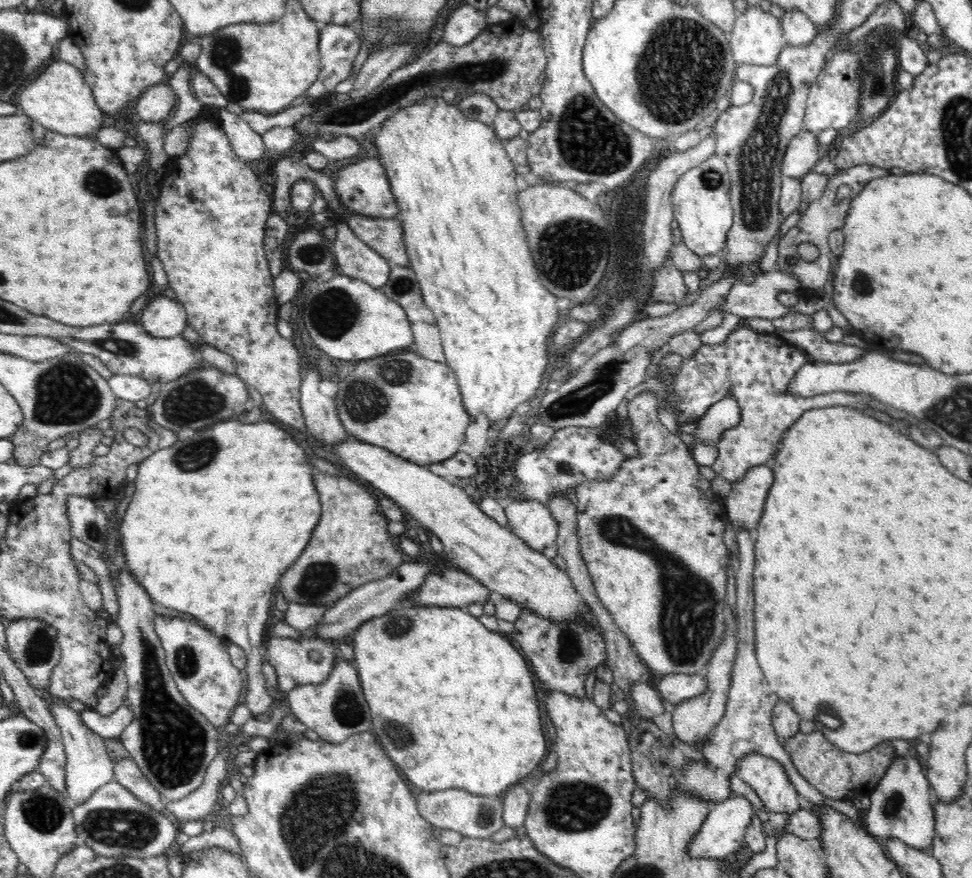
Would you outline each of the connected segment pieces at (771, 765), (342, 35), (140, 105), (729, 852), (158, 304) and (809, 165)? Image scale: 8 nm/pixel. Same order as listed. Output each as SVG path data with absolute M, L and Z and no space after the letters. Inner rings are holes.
M760 753L745 755L738 761L735 774L755 790L768 812L792 815L803 808L784 767L772 757Z
M327 24L320 26L318 48L320 74L304 94L315 99L334 94L336 85L352 74L360 38L353 26Z
M160 82L146 88L136 102L136 114L141 122L157 123L169 118L177 104L177 96L171 85Z
M733 794L730 798L714 804L704 820L703 828L691 841L687 854L692 857L712 857L724 859L733 856L740 850L745 841L745 832L752 823L754 806L744 796Z
M161 294L140 312L140 325L152 336L174 339L186 329L186 311L179 301Z
M804 129L788 142L781 164L781 174L801 180L808 172L812 172L818 160L816 135Z

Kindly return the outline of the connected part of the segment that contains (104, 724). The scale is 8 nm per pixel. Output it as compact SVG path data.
M126 705L116 708L110 716L102 716L94 707L78 713L80 713L78 717L82 717L82 721L91 731L104 738L119 739L124 728L134 720L134 713Z

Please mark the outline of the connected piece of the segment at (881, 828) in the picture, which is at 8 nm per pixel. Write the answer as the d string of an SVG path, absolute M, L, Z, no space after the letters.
M892 758L884 776L868 792L870 808L865 830L876 840L898 839L908 847L930 854L935 840L935 808L930 783L916 758Z

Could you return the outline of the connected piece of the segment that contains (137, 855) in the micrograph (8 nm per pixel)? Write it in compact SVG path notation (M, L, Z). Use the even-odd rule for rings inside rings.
M116 780L96 788L96 792L88 797L79 805L74 805L73 818L75 821L75 830L77 832L77 841L90 847L96 855L106 858L128 857L134 859L146 859L149 857L158 857L167 855L170 846L178 834L177 823L168 816L158 813L158 811L148 807L139 798L136 798L125 786L122 786Z

